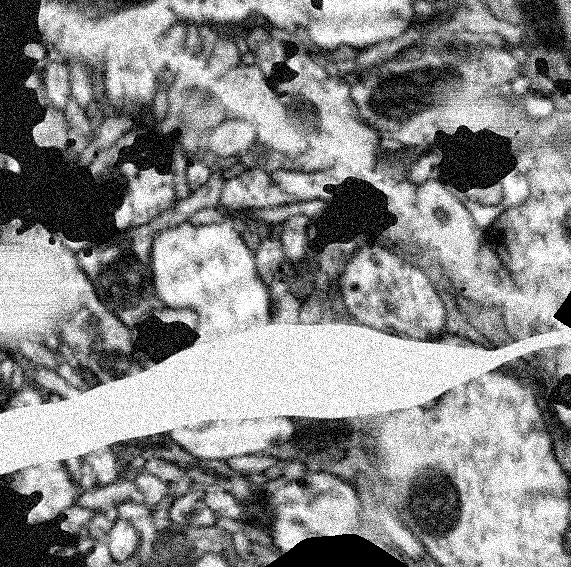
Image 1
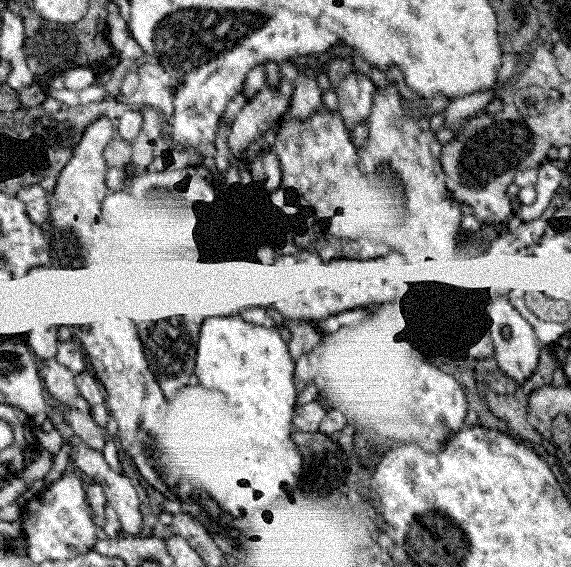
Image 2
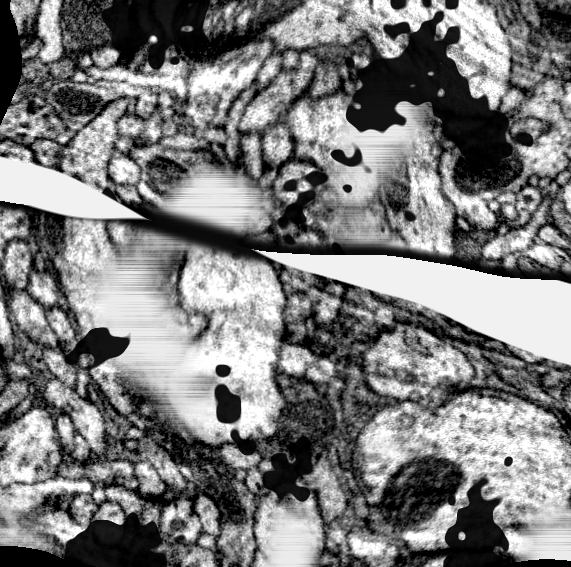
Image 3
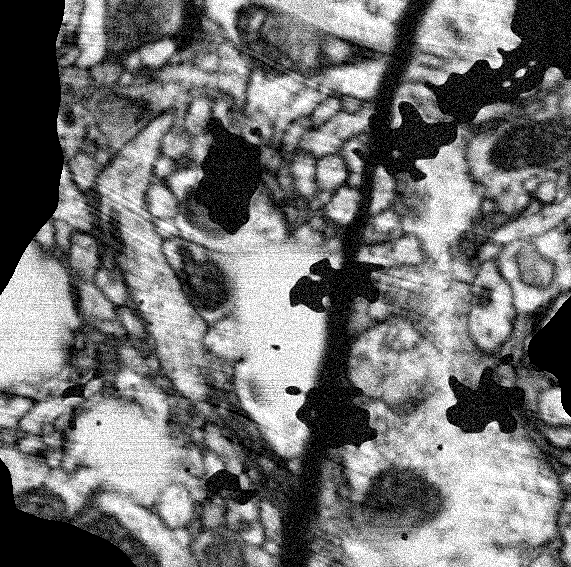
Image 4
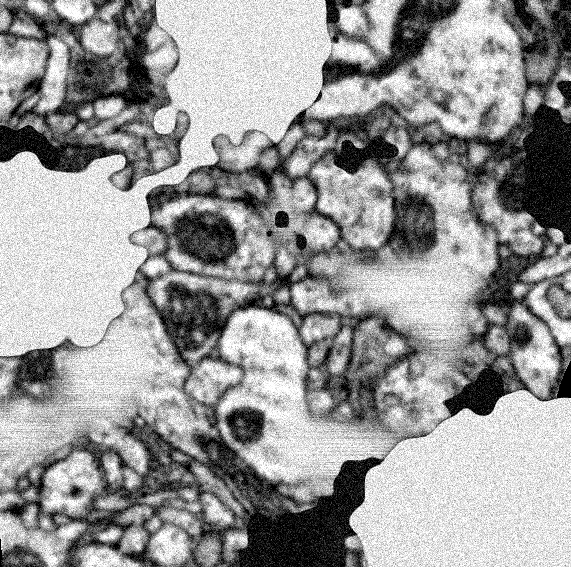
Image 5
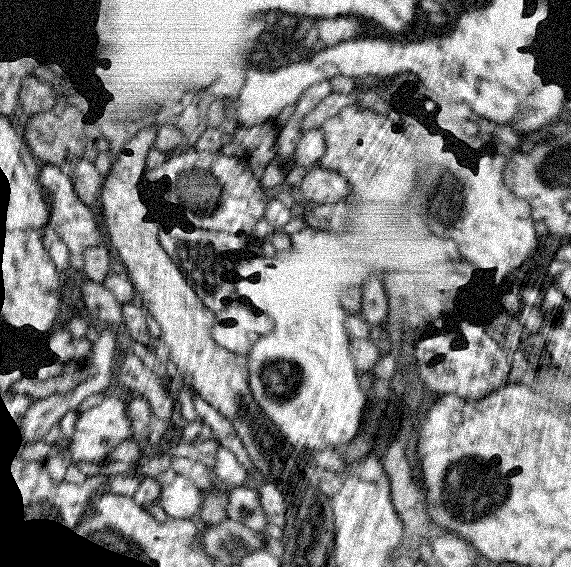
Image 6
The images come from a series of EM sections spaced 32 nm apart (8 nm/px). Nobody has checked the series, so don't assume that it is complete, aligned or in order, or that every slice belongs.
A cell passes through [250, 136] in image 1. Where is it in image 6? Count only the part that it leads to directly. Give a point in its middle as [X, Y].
[321, 186]

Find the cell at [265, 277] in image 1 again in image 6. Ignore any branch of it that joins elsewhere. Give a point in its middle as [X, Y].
[350, 301]

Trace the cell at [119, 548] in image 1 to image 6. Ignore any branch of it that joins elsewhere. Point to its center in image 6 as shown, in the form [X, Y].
[181, 500]

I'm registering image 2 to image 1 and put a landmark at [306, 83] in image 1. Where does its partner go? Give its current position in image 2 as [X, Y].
[395, 144]

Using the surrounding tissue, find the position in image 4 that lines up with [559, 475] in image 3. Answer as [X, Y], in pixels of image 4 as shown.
[541, 490]

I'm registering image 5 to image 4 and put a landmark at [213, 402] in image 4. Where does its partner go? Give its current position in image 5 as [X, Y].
[201, 446]

